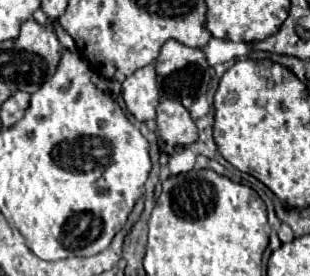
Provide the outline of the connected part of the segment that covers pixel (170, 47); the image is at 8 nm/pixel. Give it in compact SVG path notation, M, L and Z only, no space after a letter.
M167 40L163 44L161 54L155 60L155 70L157 70L157 86L159 86L161 98L181 100L183 106L189 106L195 98L203 96L207 92L207 84L211 80L209 64L207 64L207 58L205 58L203 50L183 46L177 40Z

